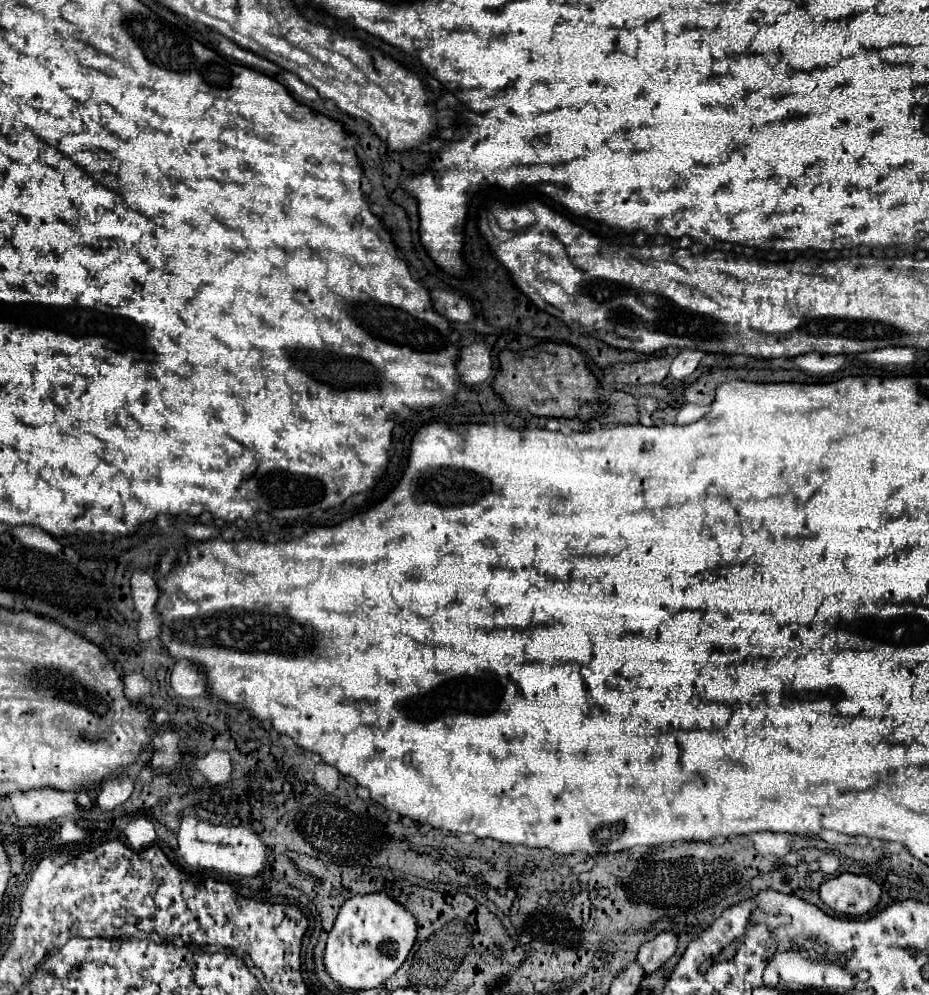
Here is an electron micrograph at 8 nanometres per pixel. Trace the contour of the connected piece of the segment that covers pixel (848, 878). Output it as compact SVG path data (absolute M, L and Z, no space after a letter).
M841 874L829 878L819 888L821 900L837 914L859 916L869 912L881 896L881 888L867 876Z

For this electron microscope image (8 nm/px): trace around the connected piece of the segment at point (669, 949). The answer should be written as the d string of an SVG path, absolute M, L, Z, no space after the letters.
M661 932L653 940L641 944L637 962L645 968L647 974L661 968L677 950L677 934L675 932Z

